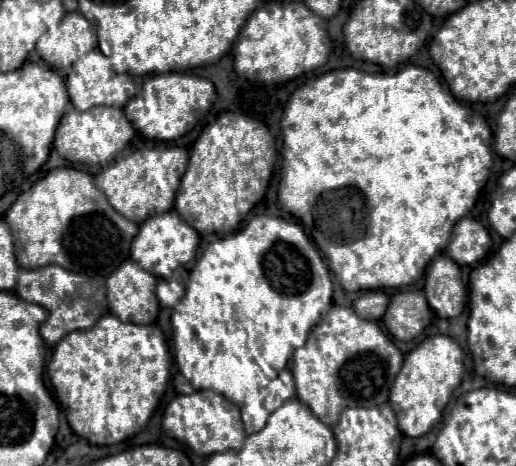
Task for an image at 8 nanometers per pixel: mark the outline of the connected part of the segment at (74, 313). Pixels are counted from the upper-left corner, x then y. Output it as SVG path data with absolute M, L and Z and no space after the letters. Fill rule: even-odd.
M46 265L40 269L20 269L16 295L28 303L36 303L44 307L50 313L46 323L42 323L40 327L40 335L50 347L54 347L64 335L72 331L90 329L100 317L108 313L104 283L86 275L66 271L60 265Z

